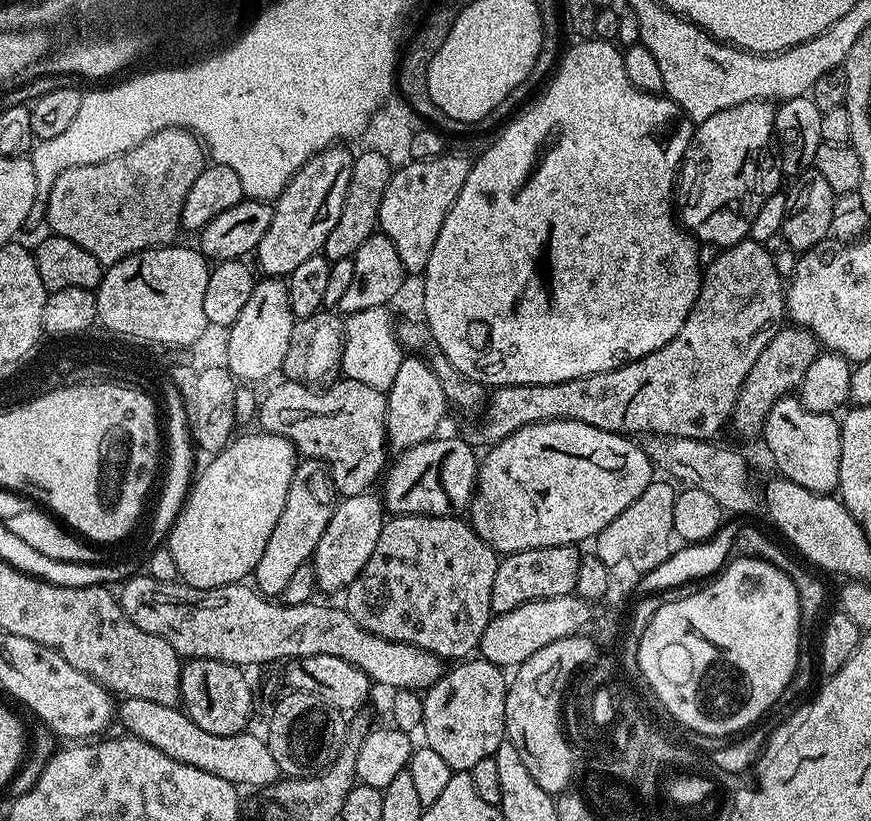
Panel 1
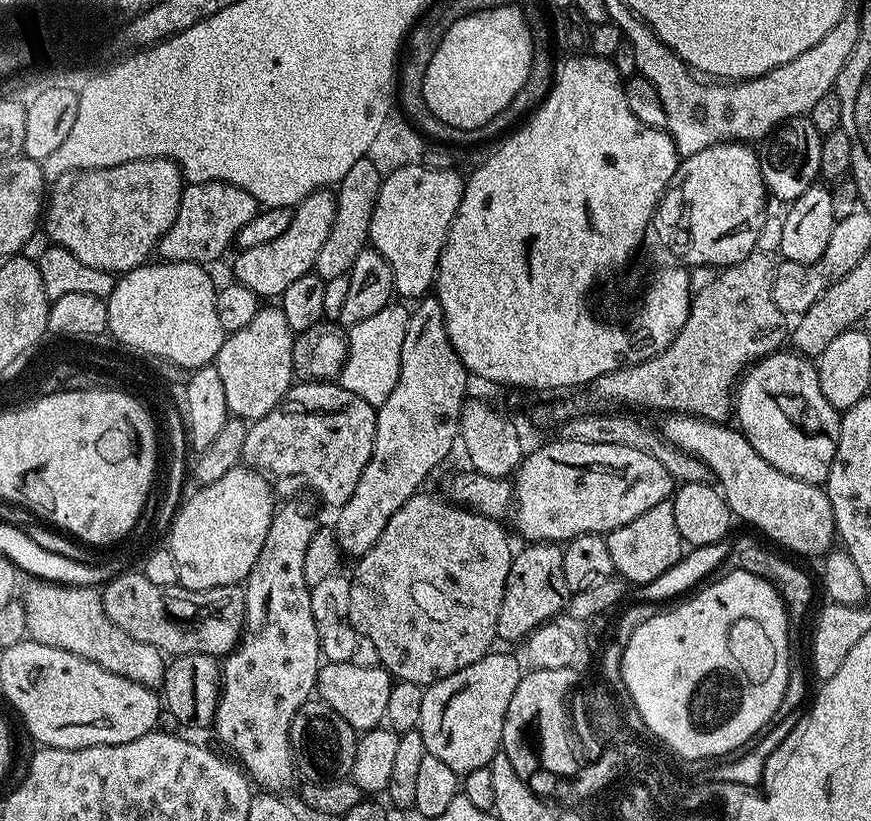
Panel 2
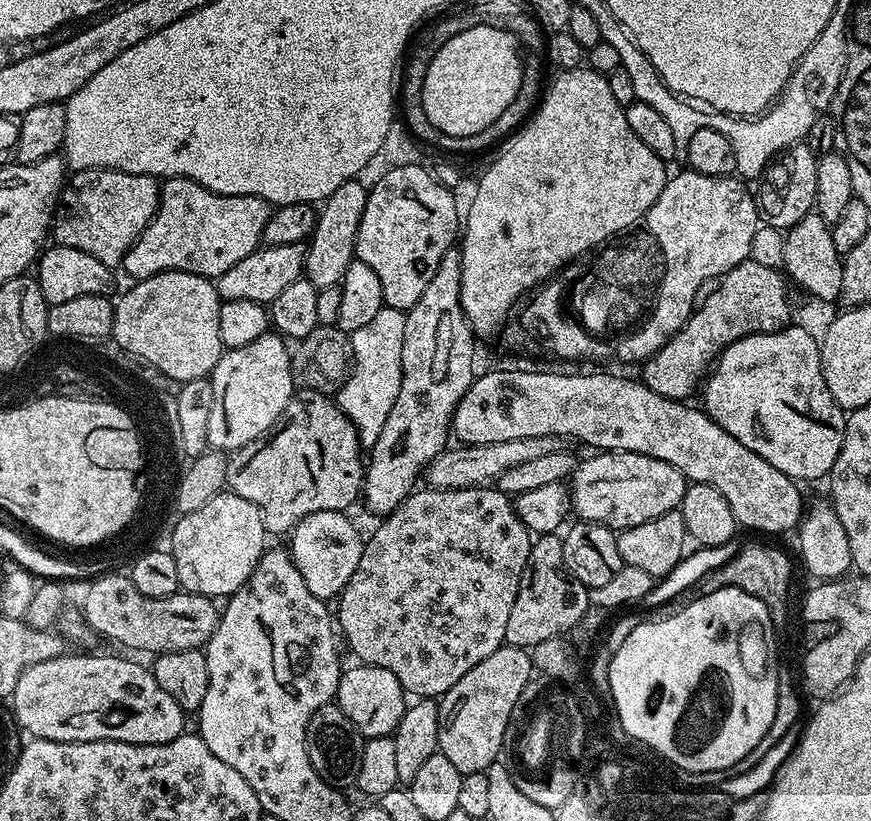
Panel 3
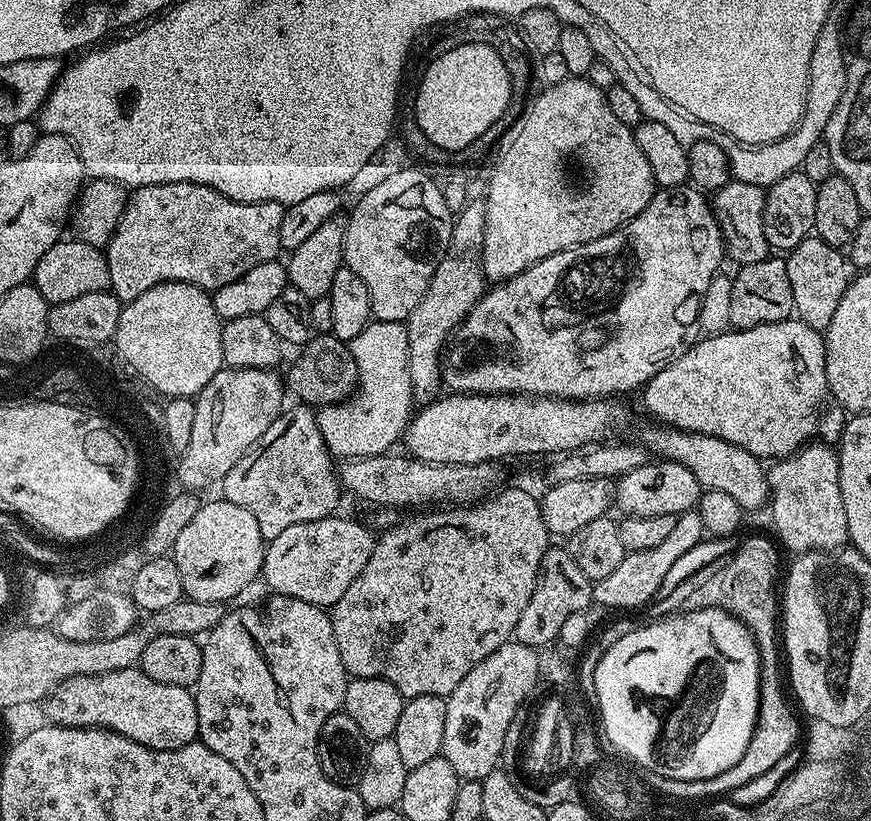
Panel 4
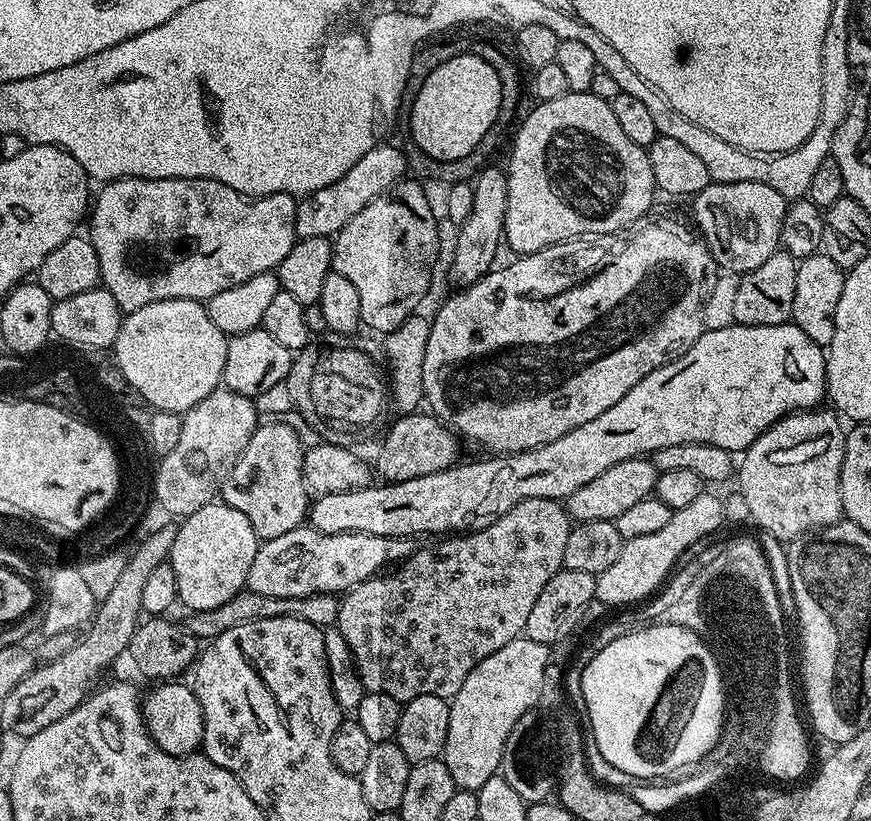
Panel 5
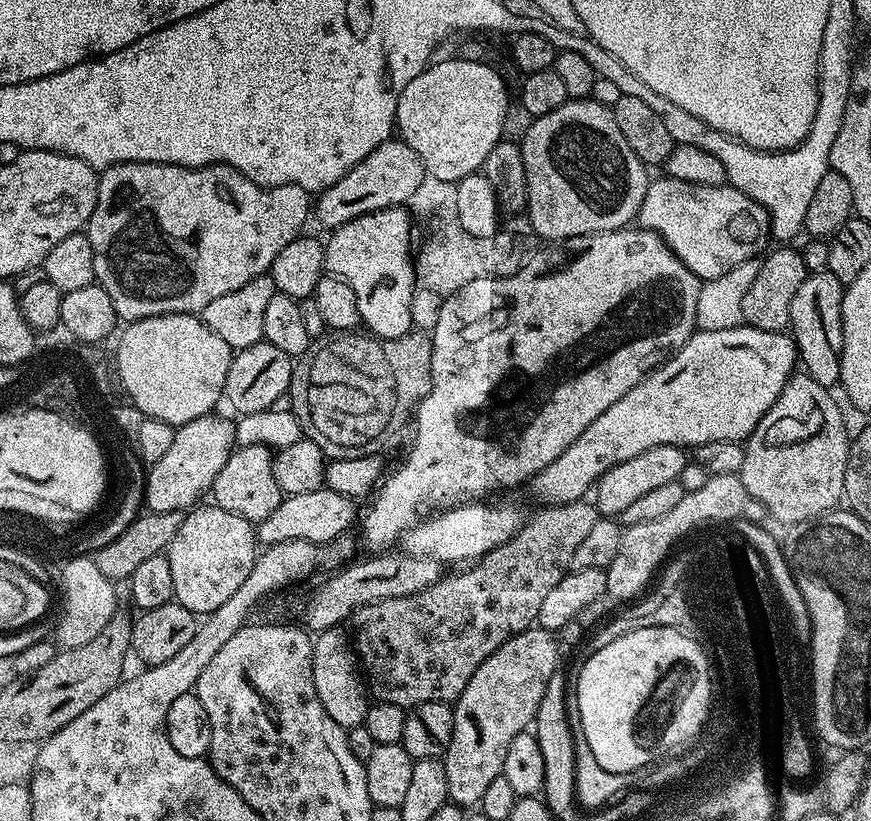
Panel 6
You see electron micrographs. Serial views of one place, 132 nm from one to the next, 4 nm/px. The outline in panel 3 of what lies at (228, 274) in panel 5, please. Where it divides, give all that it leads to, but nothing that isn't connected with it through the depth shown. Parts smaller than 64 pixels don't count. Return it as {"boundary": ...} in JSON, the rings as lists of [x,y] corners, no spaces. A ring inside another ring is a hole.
{"boundary":[[[185,176],[167,177],[160,190],[158,210],[144,233],[136,239],[132,249],[124,255],[122,272],[132,276],[133,281],[145,280],[163,272],[189,272],[209,278],[226,274],[230,266],[238,266],[242,258],[254,254],[261,247],[266,222],[273,211],[273,205],[257,196],[223,196],[206,190],[206,186]]]}

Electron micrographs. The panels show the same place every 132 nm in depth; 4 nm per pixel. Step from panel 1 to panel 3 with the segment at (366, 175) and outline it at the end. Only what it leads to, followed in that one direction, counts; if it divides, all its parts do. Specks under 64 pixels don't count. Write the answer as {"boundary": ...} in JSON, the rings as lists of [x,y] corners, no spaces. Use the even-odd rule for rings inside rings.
{"boundary":[[[357,179],[347,180],[342,182],[342,186],[338,186],[338,190],[334,190],[334,194],[330,194],[327,200],[319,205],[316,228],[312,231],[306,244],[302,273],[303,279],[309,280],[318,290],[339,284],[346,274],[346,266],[350,266],[350,262],[356,259],[356,235],[358,234],[358,226],[362,222],[362,210],[366,210],[367,197],[368,189],[362,187]]]}

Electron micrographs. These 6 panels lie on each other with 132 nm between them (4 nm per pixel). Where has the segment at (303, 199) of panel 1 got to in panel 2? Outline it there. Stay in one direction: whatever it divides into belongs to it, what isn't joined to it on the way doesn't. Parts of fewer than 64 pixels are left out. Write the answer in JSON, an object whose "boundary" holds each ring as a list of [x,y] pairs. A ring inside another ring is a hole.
{"boundary":[[[319,188],[312,192],[302,203],[292,209],[290,226],[286,226],[286,234],[274,238],[274,242],[266,242],[263,246],[254,246],[237,251],[236,261],[232,264],[235,283],[246,286],[254,295],[267,298],[279,298],[298,278],[313,271],[318,258],[318,250],[326,242],[330,234],[330,226],[334,226],[336,213],[336,193],[328,188]]]}

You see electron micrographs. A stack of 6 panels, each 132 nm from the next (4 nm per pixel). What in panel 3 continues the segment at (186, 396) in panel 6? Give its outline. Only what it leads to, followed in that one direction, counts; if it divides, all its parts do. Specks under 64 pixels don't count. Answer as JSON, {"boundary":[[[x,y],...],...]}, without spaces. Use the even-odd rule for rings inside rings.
{"boundary":[[[163,272],[135,281],[121,300],[115,301],[116,313],[111,338],[132,358],[156,368],[173,382],[203,380],[211,377],[224,343],[218,338],[218,310],[222,303],[216,285],[209,277],[189,272]]]}

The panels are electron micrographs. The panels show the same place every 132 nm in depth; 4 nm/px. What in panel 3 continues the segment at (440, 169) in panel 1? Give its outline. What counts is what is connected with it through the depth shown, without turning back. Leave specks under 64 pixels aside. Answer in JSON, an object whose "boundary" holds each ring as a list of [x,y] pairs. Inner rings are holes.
{"boundary":[[[420,164],[401,166],[398,170],[393,170],[390,174],[386,174],[377,185],[368,189],[368,197],[366,198],[366,210],[362,210],[362,222],[358,226],[358,234],[356,235],[356,259],[366,262],[366,266],[370,266],[370,270],[374,270],[374,274],[378,274],[378,282],[382,282],[382,298],[385,305],[390,308],[399,308],[407,310],[414,306],[414,302],[418,302],[418,298],[422,298],[422,290],[426,290],[426,286],[430,286],[430,278],[434,278],[434,270],[438,270],[438,262],[442,262],[442,258],[446,254],[446,250],[453,247],[458,240],[458,229],[462,224],[462,212],[456,209],[456,200],[453,189],[440,185],[439,182],[432,177],[431,171]]]}

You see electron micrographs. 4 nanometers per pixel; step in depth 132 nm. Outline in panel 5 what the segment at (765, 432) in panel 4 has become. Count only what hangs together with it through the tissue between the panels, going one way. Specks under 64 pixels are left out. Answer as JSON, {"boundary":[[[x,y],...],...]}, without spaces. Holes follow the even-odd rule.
{"boundary":[[[733,322],[724,329],[707,329],[681,356],[646,374],[646,378],[642,378],[642,382],[638,382],[638,386],[634,386],[626,398],[618,398],[610,410],[602,410],[598,418],[583,426],[574,426],[570,434],[562,434],[562,438],[554,438],[554,442],[527,448],[524,452],[492,454],[480,458],[484,460],[472,460],[469,464],[457,462],[446,470],[422,474],[422,478],[380,482],[380,485],[377,483],[367,488],[346,490],[342,494],[316,496],[311,501],[306,520],[322,534],[357,532],[409,538],[424,536],[427,532],[464,534],[498,522],[502,514],[526,498],[567,501],[574,490],[594,482],[598,474],[606,474],[606,470],[618,466],[618,462],[635,460],[662,450],[662,446],[706,442],[710,446],[722,446],[722,450],[740,454],[783,416],[815,409],[819,405],[816,403],[825,399],[825,359],[825,349],[806,338],[800,327],[791,322],[774,326],[746,326]]]}

